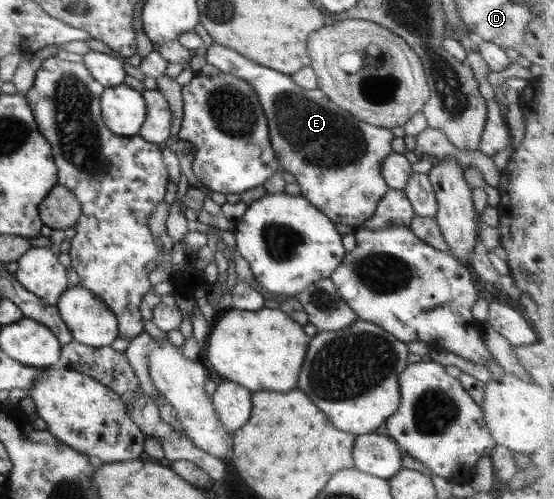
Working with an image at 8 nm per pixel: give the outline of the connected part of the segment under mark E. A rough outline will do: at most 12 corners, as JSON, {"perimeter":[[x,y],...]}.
{"perimeter":[[211,43],[251,86],[278,165],[353,231],[388,190],[390,129]]}

